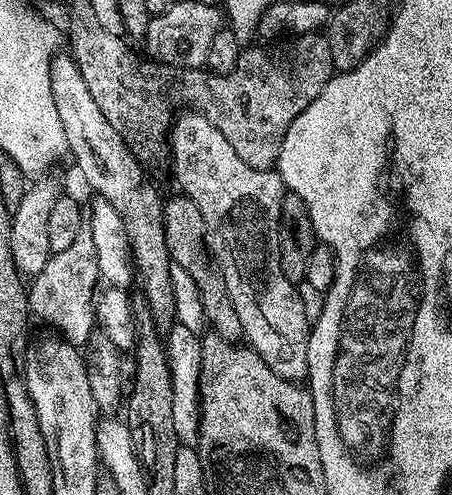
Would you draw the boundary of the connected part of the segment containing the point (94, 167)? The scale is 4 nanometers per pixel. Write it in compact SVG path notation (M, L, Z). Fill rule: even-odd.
M62 53L51 56L51 88L53 103L57 105L57 117L61 117L61 125L65 129L70 158L75 158L84 181L100 195L98 198L113 205L113 209L121 213L121 221L125 221L125 229L131 242L131 257L137 279L138 282L143 282L142 298L147 300L147 308L156 324L170 324L175 317L171 280L173 264L165 239L161 198L143 180L144 168L132 155L117 129L113 129L113 125L105 121L105 113L97 109L97 101L93 101L89 94L85 77L81 77L81 69L77 69L74 58L65 57Z

